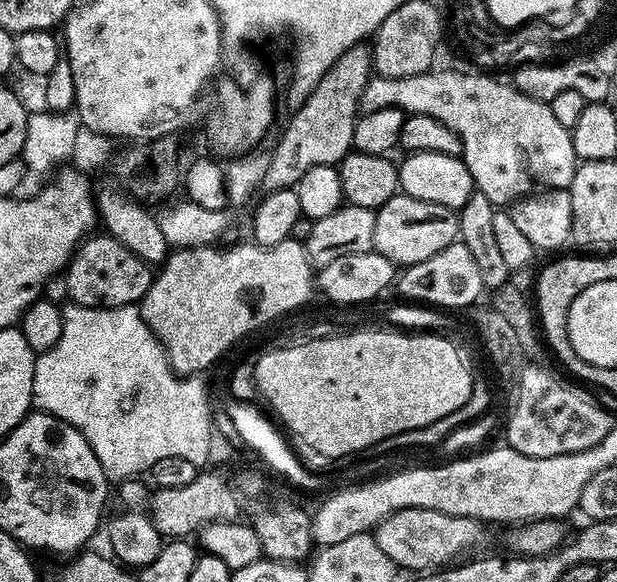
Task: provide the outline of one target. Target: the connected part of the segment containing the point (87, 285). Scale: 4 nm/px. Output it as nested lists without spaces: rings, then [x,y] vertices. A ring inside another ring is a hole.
[[[95,233],[75,248],[71,262],[65,268],[67,295],[77,307],[113,309],[138,304],[145,297],[153,278],[152,268],[135,253],[129,253],[121,241],[112,235]]]

